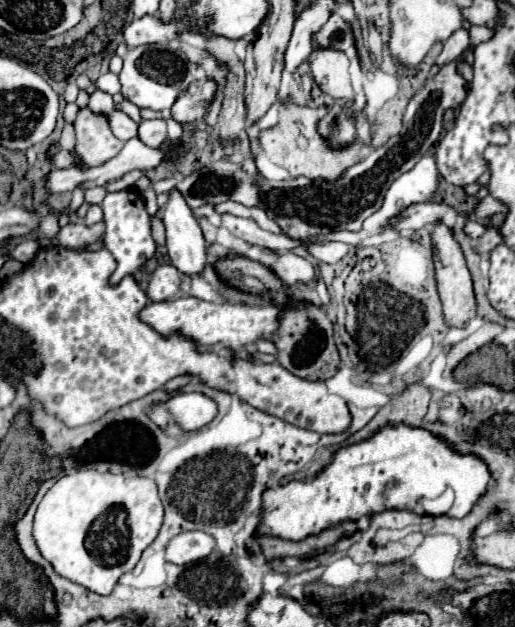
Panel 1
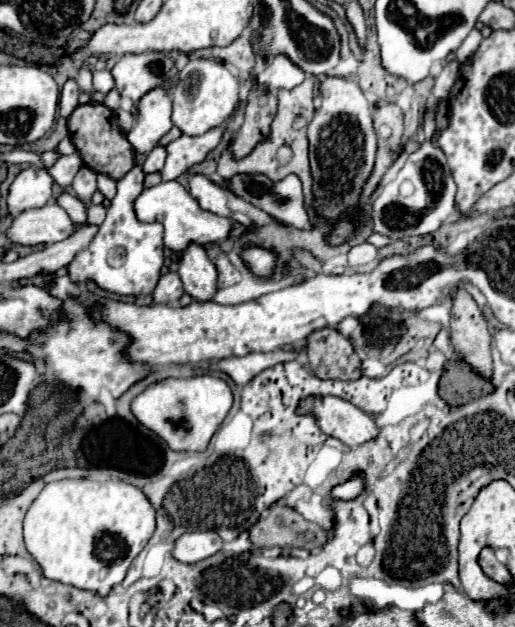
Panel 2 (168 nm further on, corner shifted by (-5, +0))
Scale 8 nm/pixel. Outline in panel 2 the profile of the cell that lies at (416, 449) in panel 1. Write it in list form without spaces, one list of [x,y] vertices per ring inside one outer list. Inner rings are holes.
[[[354,476],[352,480],[348,480],[348,482],[340,484],[340,486],[336,486],[336,488],[332,490],[332,498],[352,500],[352,498],[356,498],[356,496],[362,492],[362,488],[364,488],[364,484],[362,484],[362,476]]]

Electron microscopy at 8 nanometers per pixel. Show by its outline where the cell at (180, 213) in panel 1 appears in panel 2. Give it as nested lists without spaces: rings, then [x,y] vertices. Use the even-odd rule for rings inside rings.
[[[190,244],[180,260],[178,270],[184,292],[192,296],[196,302],[208,302],[214,298],[218,286],[216,286],[216,266],[208,258],[206,250],[198,244]]]

